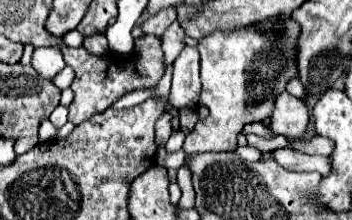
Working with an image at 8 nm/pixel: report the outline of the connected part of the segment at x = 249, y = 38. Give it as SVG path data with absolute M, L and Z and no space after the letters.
M291 17L267 19L233 31L211 31L197 49L201 53L201 97L199 105L209 109L205 119L197 119L189 131L183 151L187 155L203 151L235 151L237 135L247 123L261 123L275 109L275 95L285 91L289 79L297 77L295 47L299 39L299 23Z

